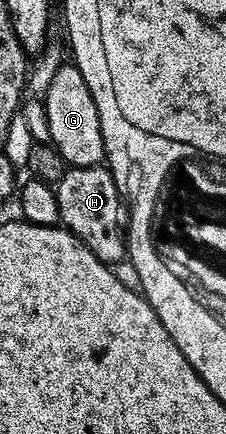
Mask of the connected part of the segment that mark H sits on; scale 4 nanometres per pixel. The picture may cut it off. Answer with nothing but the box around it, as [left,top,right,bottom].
[54,164,128,267]

